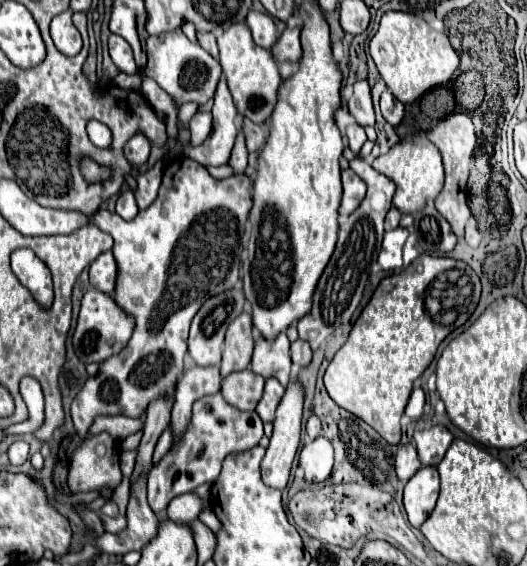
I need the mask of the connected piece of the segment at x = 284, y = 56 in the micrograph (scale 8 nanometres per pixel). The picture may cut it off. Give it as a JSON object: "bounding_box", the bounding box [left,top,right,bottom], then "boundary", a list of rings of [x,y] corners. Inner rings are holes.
{"bounding_box":[274,26,302,60],"boundary":[[[302,26],[286,28],[284,34],[278,38],[278,44],[274,46],[274,58],[276,60],[300,60],[302,58],[302,46],[300,46],[300,30]]]}

